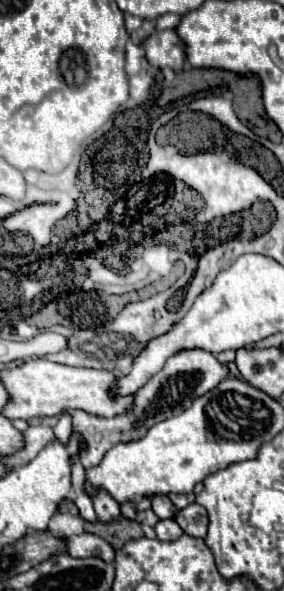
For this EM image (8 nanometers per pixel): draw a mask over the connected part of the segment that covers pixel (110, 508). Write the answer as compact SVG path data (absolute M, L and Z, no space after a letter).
M95 489L93 505L95 505L95 513L101 521L117 521L121 517L119 503L103 489Z

